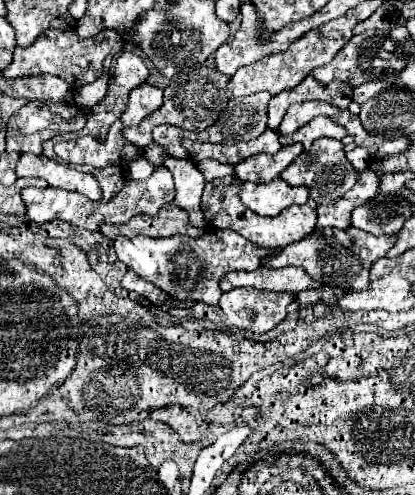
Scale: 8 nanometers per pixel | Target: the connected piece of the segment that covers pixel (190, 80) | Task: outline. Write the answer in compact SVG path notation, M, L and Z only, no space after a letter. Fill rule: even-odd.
M197 66L197 68L193 68L193 72L177 74L177 78L171 78L171 80L173 82L165 88L163 106L157 112L153 112L151 116L147 116L137 128L125 128L125 138L129 142L133 142L135 146L147 146L149 142L153 142L151 130L161 124L171 124L171 126L177 126L183 130L205 130L205 128L213 126L213 122L219 118L221 110L229 102L229 98L225 98L225 86L227 86L229 78L225 78L225 74L221 74L215 68Z

